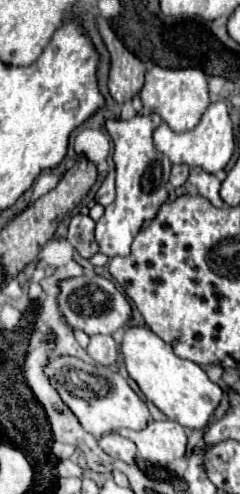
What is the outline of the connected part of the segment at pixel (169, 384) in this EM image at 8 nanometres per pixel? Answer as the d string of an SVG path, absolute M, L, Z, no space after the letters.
M146 326L126 328L122 338L122 354L130 378L140 386L146 400L150 400L168 420L174 420L190 430L204 430L208 426L224 392L198 364L176 356L172 346L160 340Z

